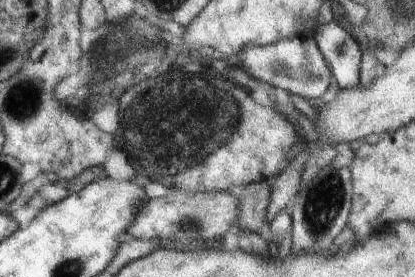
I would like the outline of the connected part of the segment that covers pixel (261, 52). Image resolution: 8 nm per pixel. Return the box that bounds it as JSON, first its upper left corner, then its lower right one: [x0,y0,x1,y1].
[235,36,332,100]

